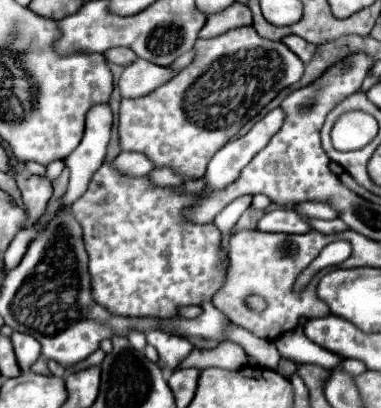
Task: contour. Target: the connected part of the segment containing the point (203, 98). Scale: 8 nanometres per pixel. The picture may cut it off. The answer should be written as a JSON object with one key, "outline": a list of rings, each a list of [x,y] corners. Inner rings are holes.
{"outline":[[[240,26],[208,40],[198,38],[192,50],[196,52],[192,64],[180,70],[172,80],[142,98],[122,100],[118,118],[118,136],[122,150],[142,152],[150,158],[154,168],[170,168],[188,180],[204,176],[210,158],[230,138],[234,138],[240,128],[250,118],[254,118],[282,88],[298,82],[304,72],[304,64],[298,60],[298,56],[294,56],[294,52],[290,52],[282,42],[272,42],[258,36],[252,26]]]}

